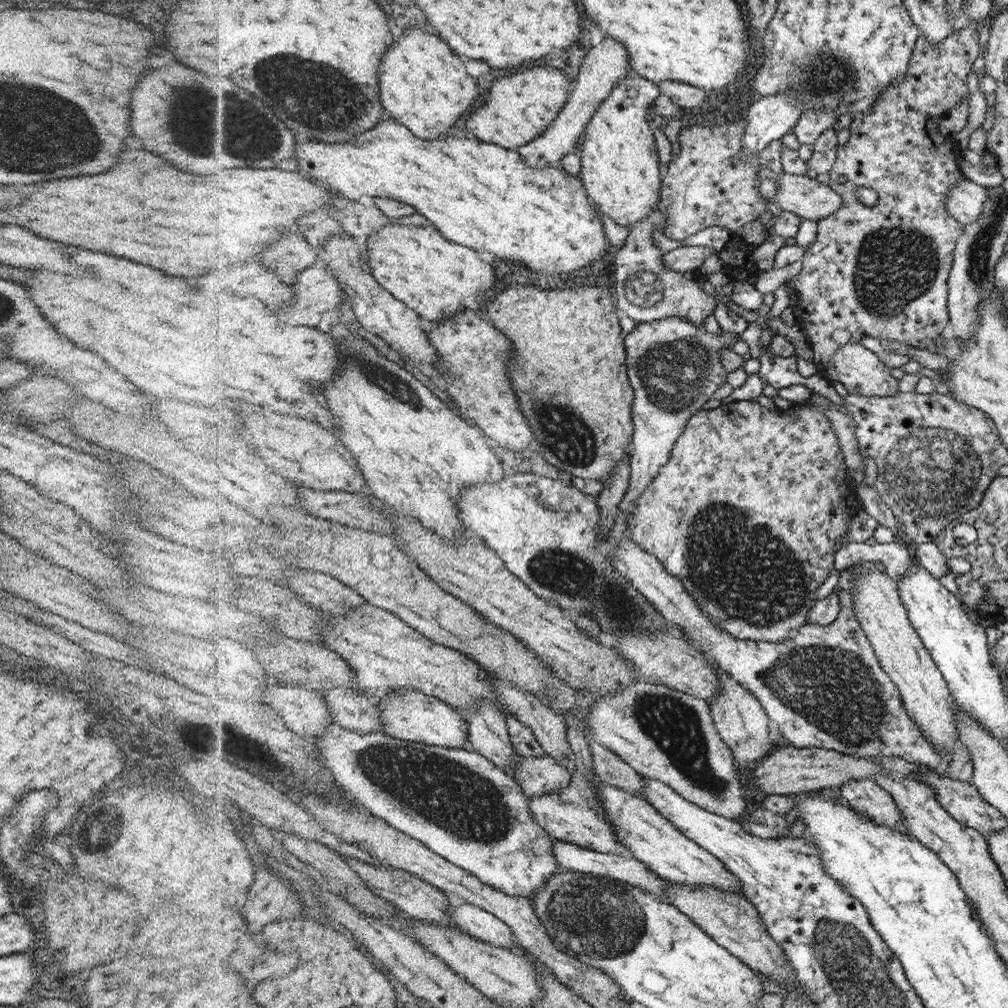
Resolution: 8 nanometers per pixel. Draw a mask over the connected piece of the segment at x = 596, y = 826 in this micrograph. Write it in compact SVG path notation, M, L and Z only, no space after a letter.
M580 688L576 689L576 694L574 695L576 696L576 708L574 708L574 710L570 710L570 712L568 712L566 716L563 716L566 723L566 739L570 744L570 749L572 749L573 760L574 760L570 784L566 788L563 788L562 790L557 790L557 792L551 792L550 794L543 794L542 796L530 797L531 801L529 804L529 809L530 809L530 812L533 814L533 819L537 821L537 823L541 825L541 827L545 829L547 833L549 833L549 835L553 838L554 841L571 843L571 844L574 844L592 851L604 853L604 854L616 854L616 855L626 854L626 850L624 846L618 840L617 832L613 829L613 824L607 819L607 814L604 812L604 809L601 807L601 802L599 801L599 796L598 796L599 792L597 791L597 786L595 785L595 782L597 782L598 777L595 777L596 774L593 772L593 762L592 762L592 754L589 749L589 739L585 734L585 729L587 726L586 725L587 722L585 720L587 715L590 714L590 707L595 702L596 699L594 698L594 696L592 696L592 694L590 694L590 692L588 692L588 690L582 690Z

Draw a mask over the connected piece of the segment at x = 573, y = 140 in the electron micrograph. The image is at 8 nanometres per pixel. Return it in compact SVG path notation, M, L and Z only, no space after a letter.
M606 37L586 52L584 59L574 68L574 72L576 87L570 94L566 108L561 110L554 122L540 136L516 149L530 168L558 167L564 156L577 152L577 145L598 107L609 98L611 91L615 90L621 80L632 72L629 52L620 41Z

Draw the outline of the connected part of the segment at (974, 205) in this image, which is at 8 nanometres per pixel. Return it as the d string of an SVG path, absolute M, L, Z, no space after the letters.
M966 177L955 186L951 186L945 202L947 211L961 221L963 225L970 224L983 213L988 189L970 181Z

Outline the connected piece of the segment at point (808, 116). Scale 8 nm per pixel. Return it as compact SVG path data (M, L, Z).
M807 110L790 131L796 147L813 144L826 129L836 126L838 117L834 111Z

